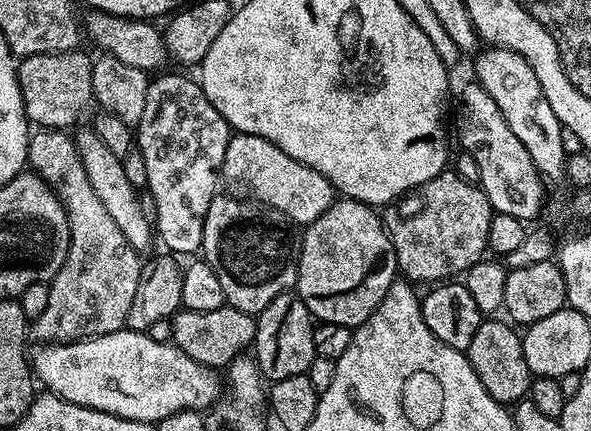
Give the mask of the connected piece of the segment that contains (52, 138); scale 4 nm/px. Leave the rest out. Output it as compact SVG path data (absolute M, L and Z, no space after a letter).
M39 129L31 133L26 153L29 169L45 180L65 206L70 229L68 256L60 272L48 283L48 305L32 322L33 337L35 334L42 344L79 342L82 338L95 338L123 329L144 269L144 262L138 259L141 258L139 251L124 240L124 232L120 232L116 220L112 220L104 204L100 204L100 196L92 192L77 141L68 135L66 130Z

